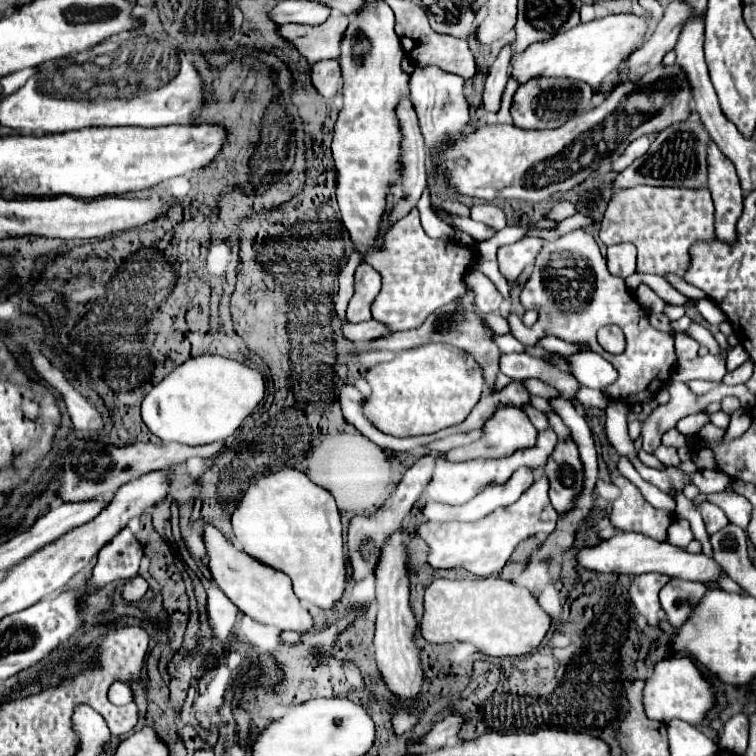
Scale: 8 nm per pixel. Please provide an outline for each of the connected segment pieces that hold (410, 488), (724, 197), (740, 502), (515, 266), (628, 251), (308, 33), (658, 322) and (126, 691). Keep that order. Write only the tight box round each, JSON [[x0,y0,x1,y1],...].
[[346,453,444,557],[708,145,742,241],[693,487,752,529],[498,237,542,283],[608,243,636,277],[278,17,348,63],[648,313,677,335],[108,681,134,705]]

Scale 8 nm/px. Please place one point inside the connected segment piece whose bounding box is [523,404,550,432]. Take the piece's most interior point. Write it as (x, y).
(539, 420)

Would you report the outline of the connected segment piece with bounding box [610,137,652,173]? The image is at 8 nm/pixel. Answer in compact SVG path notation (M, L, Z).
M638 137L638 139L634 139L634 143L630 143L626 147L626 151L622 153L622 157L618 157L618 161L612 161L610 171L622 173L628 165L632 165L638 157L642 157L648 151L650 143L652 143L652 137Z

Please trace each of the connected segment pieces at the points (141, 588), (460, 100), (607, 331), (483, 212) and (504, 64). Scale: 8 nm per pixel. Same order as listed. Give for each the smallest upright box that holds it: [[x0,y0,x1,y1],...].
[[120,577,148,601],[408,65,468,157],[598,325,626,355],[472,205,506,231],[484,45,512,113]]

